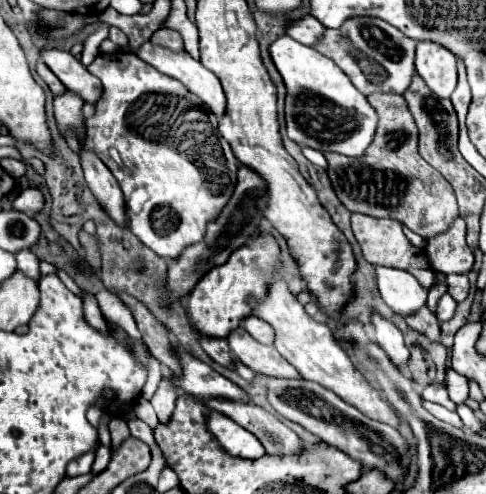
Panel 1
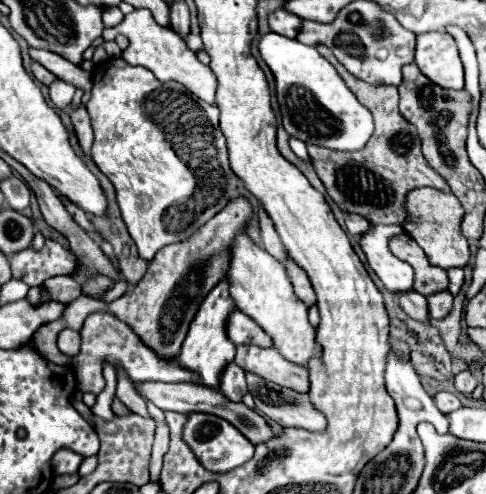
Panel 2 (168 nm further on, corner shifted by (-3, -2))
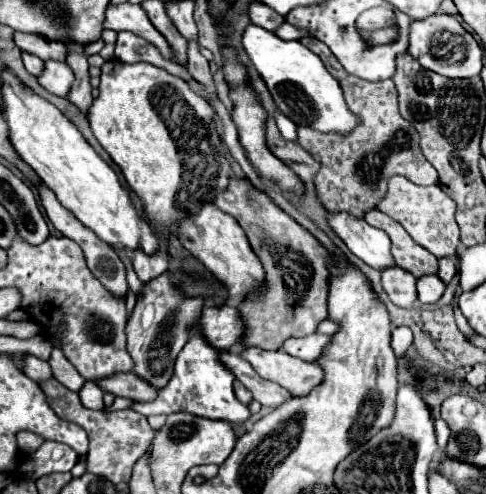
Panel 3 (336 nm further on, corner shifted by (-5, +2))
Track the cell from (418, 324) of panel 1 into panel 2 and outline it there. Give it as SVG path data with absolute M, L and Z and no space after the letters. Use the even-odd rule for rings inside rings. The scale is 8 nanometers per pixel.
M403 292L401 296L397 296L399 306L403 308L403 312L407 316L411 316L413 320L421 320L421 322L429 322L429 310L427 310L427 300L425 296L413 292Z

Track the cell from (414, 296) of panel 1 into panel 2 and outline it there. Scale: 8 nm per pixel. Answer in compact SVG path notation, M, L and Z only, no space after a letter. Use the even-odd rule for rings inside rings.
M371 226L359 238L359 246L367 256L367 264L393 294L413 288L413 268L389 252L389 236L399 232L403 232L401 226Z

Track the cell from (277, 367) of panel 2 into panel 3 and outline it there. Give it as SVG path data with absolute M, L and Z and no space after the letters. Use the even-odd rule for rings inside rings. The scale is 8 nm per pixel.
M243 348L239 352L255 372L271 382L281 384L293 396L307 396L323 380L323 370L315 362L305 362L281 350L263 350L263 348Z

